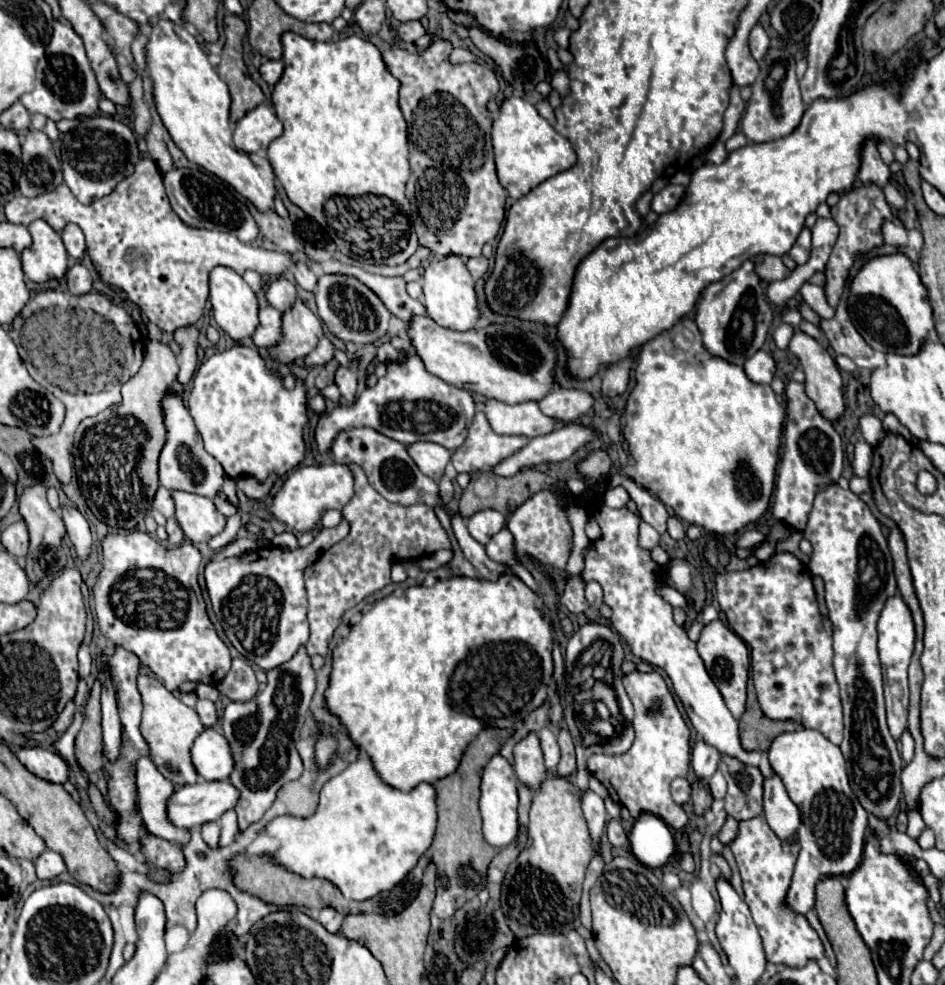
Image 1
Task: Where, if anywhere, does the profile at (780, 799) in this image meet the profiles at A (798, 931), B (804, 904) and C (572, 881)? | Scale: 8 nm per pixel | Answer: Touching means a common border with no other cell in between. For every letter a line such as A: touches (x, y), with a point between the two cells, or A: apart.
A: touches (773, 830)
B: touches (791, 800)
C: apart

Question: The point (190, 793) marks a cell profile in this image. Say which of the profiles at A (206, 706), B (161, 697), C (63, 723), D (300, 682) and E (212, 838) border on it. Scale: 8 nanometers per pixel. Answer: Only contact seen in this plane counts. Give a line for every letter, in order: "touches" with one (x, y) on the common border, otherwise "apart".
A: apart
B: touches (187, 783)
C: apart
D: touches (236, 791)
E: touches (209, 820)

